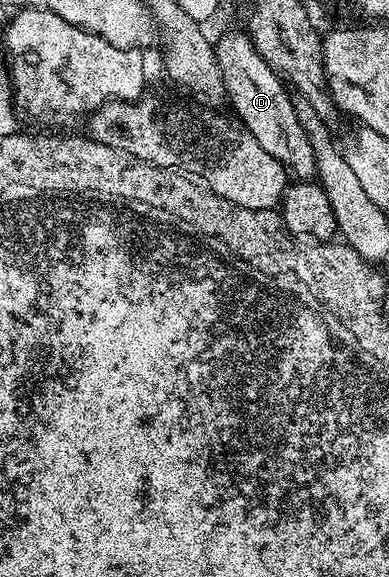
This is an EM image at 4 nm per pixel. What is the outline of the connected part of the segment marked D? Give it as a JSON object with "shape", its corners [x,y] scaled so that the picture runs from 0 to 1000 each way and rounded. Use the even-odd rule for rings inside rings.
{"shape":[[[589,55],[550,75],[553,106],[571,125],[586,179],[596,180],[630,224],[766,314],[784,315],[815,296],[794,236],[758,201],[751,161],[689,107],[663,94],[638,57]]]}

